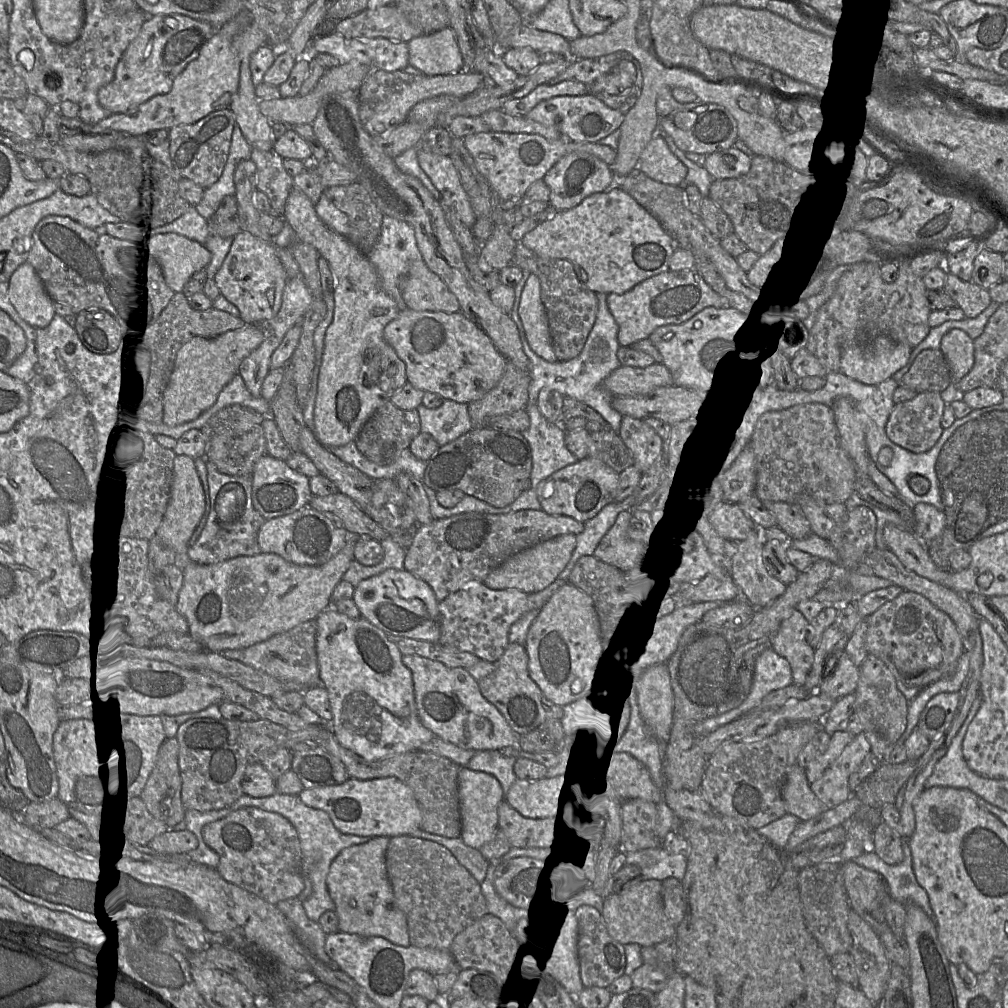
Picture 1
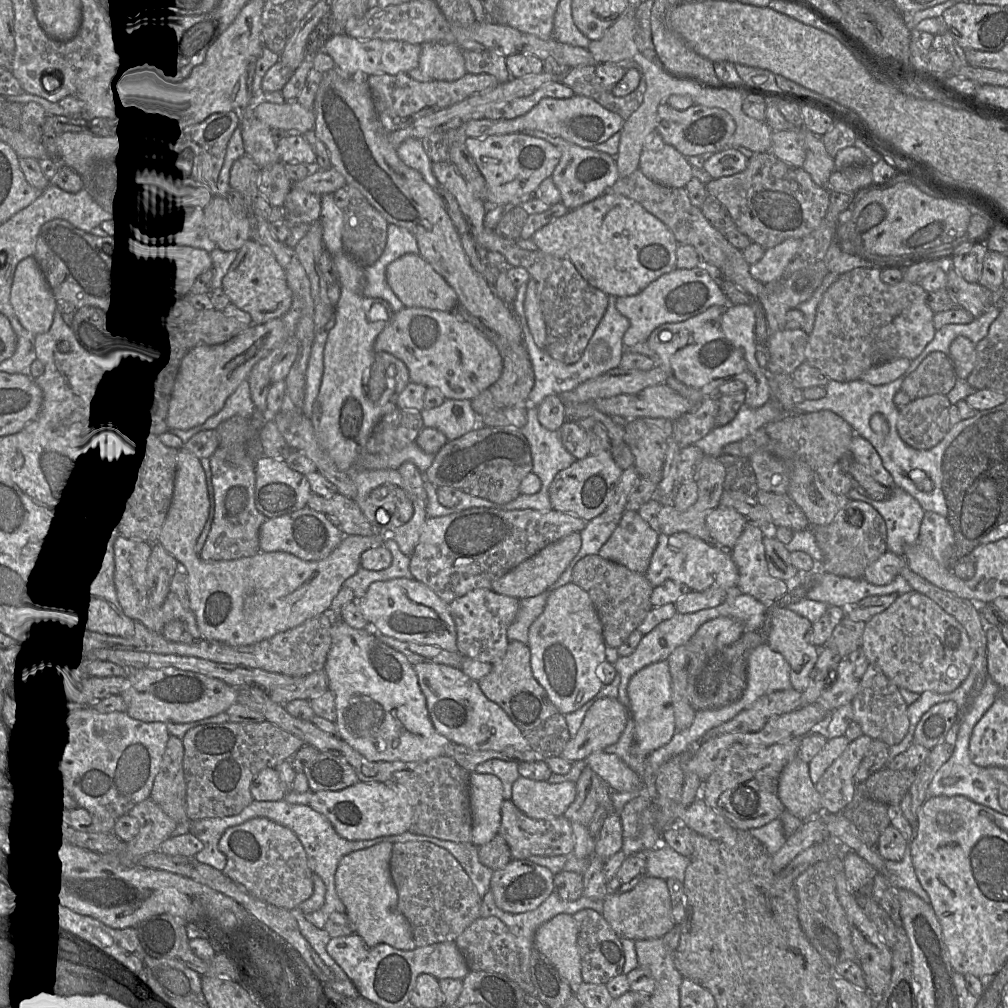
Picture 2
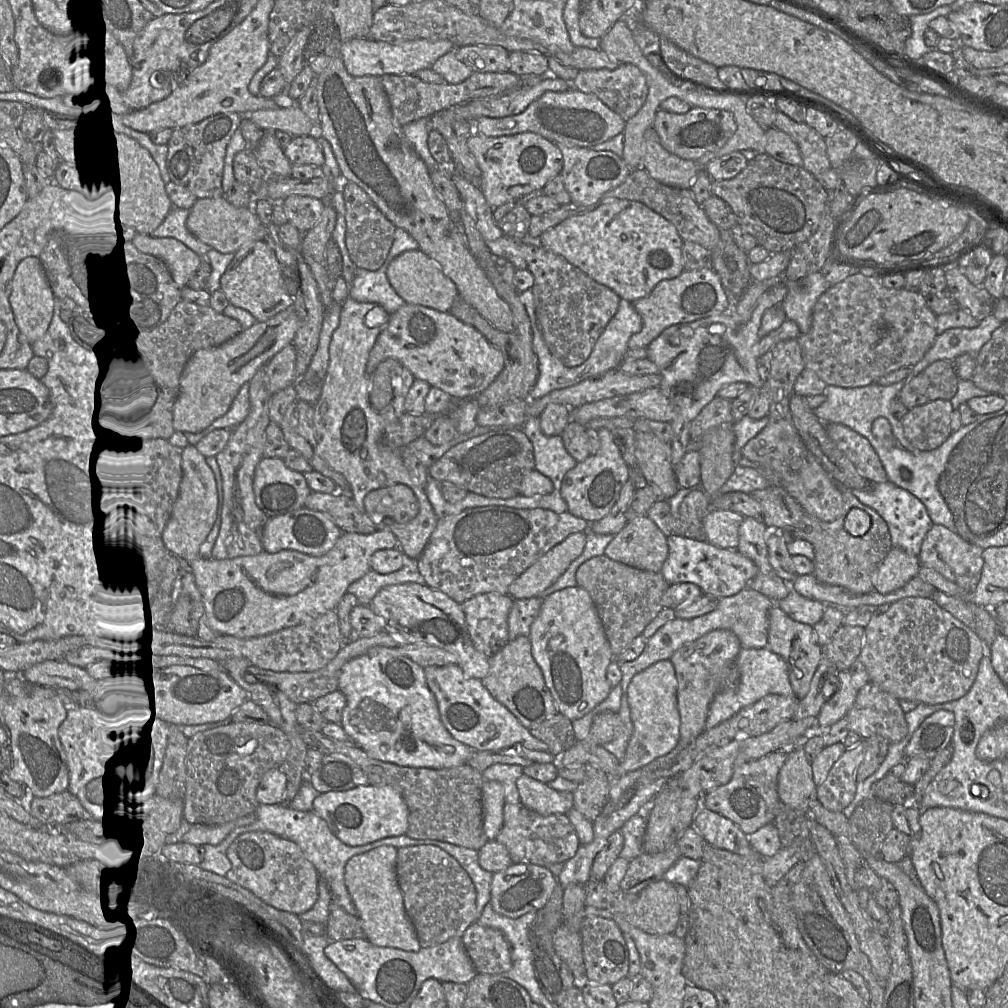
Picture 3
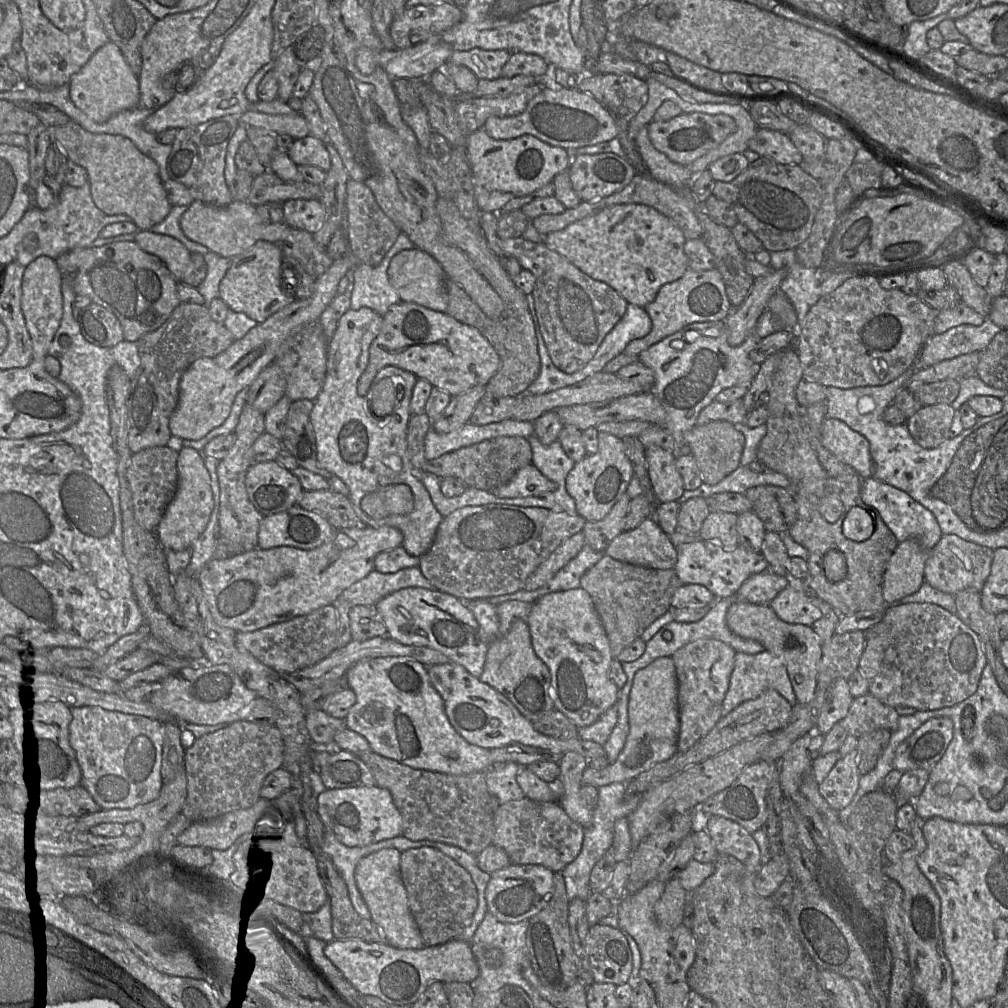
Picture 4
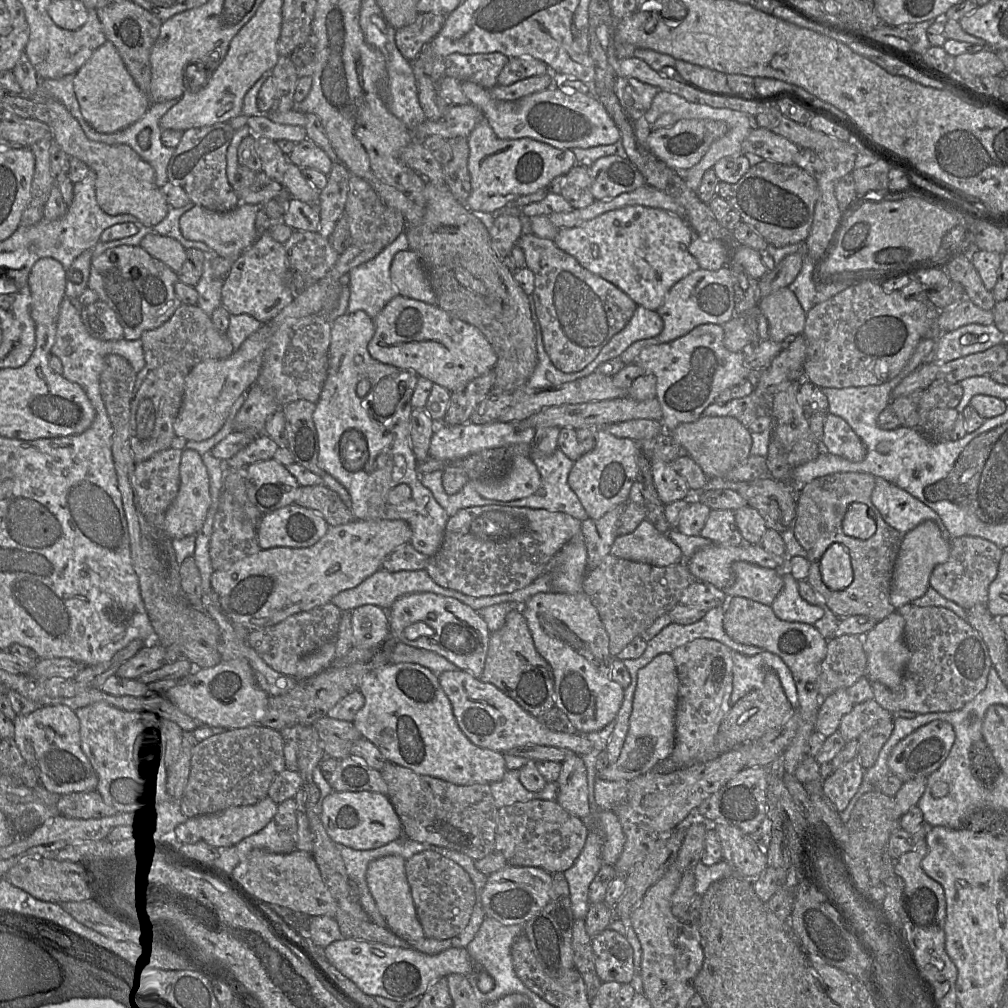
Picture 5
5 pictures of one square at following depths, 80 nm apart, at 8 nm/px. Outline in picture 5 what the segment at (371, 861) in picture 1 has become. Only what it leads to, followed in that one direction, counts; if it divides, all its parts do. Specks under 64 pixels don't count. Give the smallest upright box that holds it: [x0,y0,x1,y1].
[366,855,424,942]

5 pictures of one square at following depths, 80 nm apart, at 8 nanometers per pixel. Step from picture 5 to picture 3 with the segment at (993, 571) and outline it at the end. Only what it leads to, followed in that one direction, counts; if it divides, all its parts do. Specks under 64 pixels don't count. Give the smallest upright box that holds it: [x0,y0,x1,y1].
[918,524,983,581]

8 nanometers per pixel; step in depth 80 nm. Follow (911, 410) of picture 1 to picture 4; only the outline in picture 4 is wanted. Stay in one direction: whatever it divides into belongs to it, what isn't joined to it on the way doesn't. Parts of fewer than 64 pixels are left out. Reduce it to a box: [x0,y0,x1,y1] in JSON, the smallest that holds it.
[905,403,953,449]

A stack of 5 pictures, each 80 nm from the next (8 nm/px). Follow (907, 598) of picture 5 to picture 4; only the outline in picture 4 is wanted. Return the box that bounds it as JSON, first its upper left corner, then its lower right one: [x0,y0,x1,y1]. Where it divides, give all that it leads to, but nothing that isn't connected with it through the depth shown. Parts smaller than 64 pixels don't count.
[882,539,928,604]

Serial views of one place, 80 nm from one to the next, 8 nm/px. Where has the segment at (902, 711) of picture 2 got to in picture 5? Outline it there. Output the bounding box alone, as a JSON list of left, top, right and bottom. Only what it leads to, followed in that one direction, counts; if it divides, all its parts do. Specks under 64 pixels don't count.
[839,699,893,742]

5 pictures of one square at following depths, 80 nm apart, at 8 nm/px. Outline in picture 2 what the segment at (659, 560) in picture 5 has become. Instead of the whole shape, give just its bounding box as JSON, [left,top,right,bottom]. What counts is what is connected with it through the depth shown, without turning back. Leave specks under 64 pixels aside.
[599,510,659,573]

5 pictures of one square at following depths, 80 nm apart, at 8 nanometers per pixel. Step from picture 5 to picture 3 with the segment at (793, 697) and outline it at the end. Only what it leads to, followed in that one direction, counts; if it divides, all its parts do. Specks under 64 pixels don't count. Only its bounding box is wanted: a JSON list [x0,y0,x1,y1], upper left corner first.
[705,648,796,729]

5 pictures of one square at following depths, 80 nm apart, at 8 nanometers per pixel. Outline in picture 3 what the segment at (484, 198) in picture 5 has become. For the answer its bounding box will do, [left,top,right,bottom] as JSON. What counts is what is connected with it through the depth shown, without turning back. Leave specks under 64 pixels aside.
[467,132,562,208]

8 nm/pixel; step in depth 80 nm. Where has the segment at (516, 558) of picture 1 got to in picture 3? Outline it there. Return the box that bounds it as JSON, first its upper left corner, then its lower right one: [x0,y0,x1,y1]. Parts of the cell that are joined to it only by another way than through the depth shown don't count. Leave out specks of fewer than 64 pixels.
[508,532,586,599]

